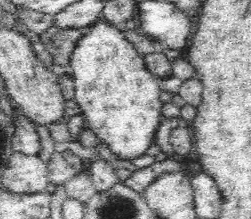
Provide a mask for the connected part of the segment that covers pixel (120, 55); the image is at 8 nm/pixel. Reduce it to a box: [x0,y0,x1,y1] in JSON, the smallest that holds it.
[69,19,163,162]

